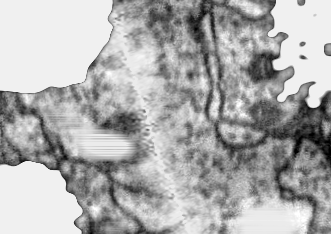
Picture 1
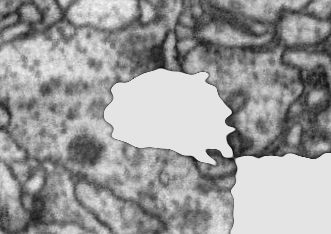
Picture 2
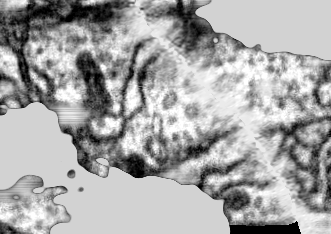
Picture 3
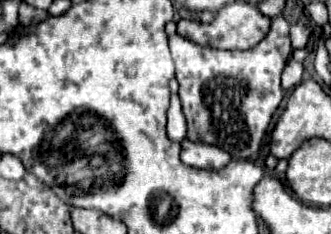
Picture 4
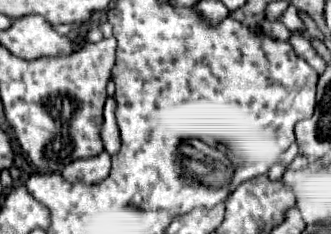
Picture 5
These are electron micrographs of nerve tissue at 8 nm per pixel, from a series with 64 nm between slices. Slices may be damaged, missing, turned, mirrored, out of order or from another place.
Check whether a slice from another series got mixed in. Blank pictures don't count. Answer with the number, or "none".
none

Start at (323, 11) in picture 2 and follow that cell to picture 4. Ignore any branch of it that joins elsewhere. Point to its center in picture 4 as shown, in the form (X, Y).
(273, 7)

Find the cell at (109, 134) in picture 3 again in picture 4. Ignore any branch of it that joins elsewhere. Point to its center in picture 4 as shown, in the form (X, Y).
(205, 156)

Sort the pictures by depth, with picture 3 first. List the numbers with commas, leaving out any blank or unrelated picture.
3, 2, 1, 5, 4

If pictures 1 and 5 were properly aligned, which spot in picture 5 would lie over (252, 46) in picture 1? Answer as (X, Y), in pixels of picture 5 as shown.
(71, 84)

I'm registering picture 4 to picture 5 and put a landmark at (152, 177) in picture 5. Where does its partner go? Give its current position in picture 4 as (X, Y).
(139, 171)

